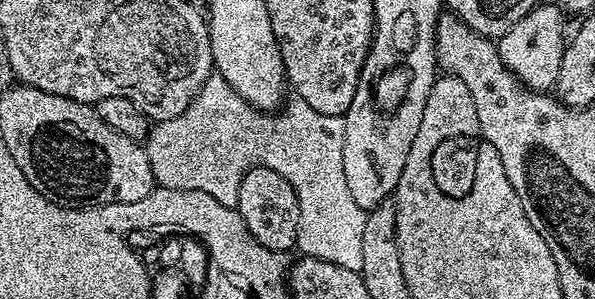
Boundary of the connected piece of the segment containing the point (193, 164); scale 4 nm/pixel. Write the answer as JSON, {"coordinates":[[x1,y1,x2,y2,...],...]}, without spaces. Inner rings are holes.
{"coordinates":[[211,73,204,81,199,96,180,115,150,128,145,146,156,184,171,189,209,193,209,197,217,197,221,205,238,208,239,190,245,173,253,167,271,167,293,185,297,197,303,195,299,215,315,219,315,239,303,239,301,246,307,247,307,257,320,258,321,261,335,259,334,265,343,263,342,268,361,272,361,237,365,237,367,212,361,210,357,201,353,201,353,193,349,193,349,185,345,185,343,116,317,113,313,105,298,97,288,98,282,111,283,115,258,111,248,105,222,76]]}

